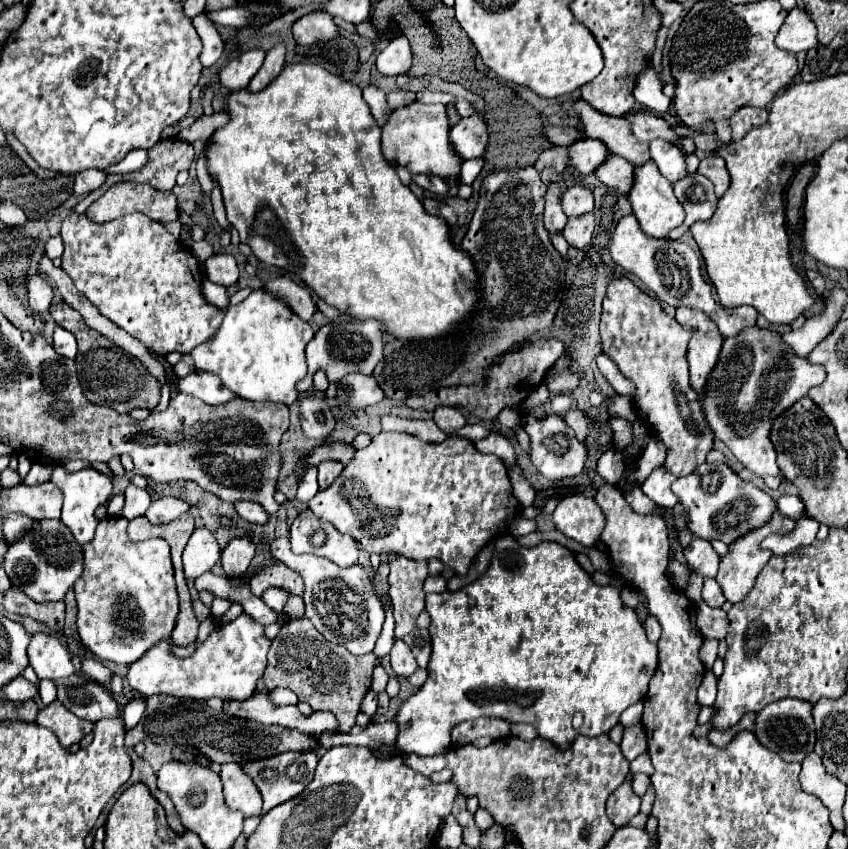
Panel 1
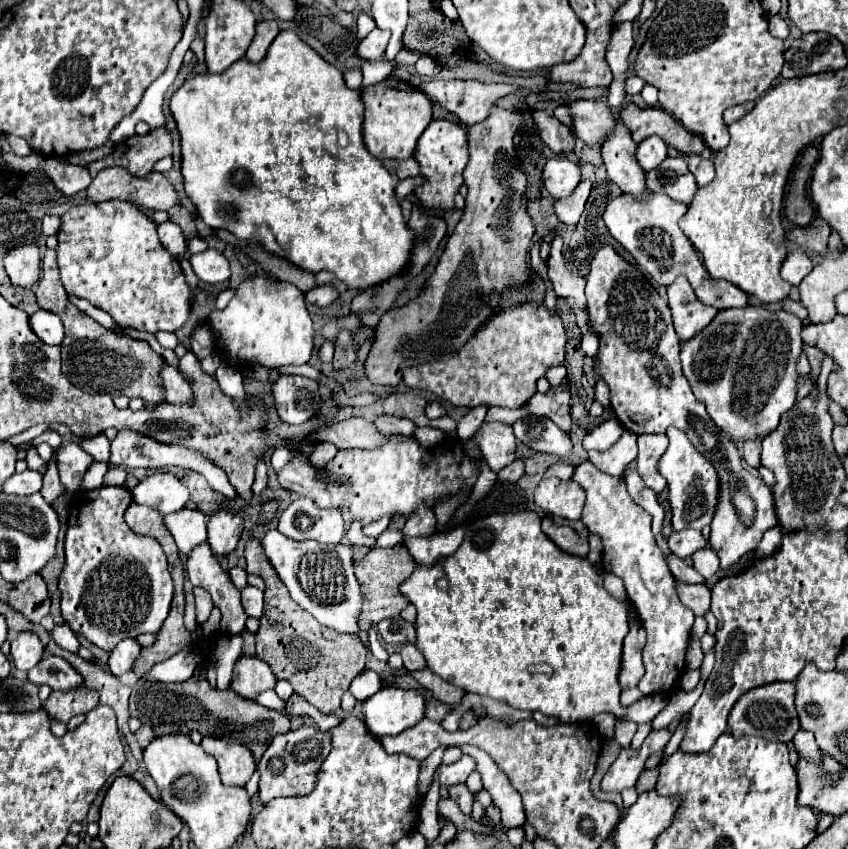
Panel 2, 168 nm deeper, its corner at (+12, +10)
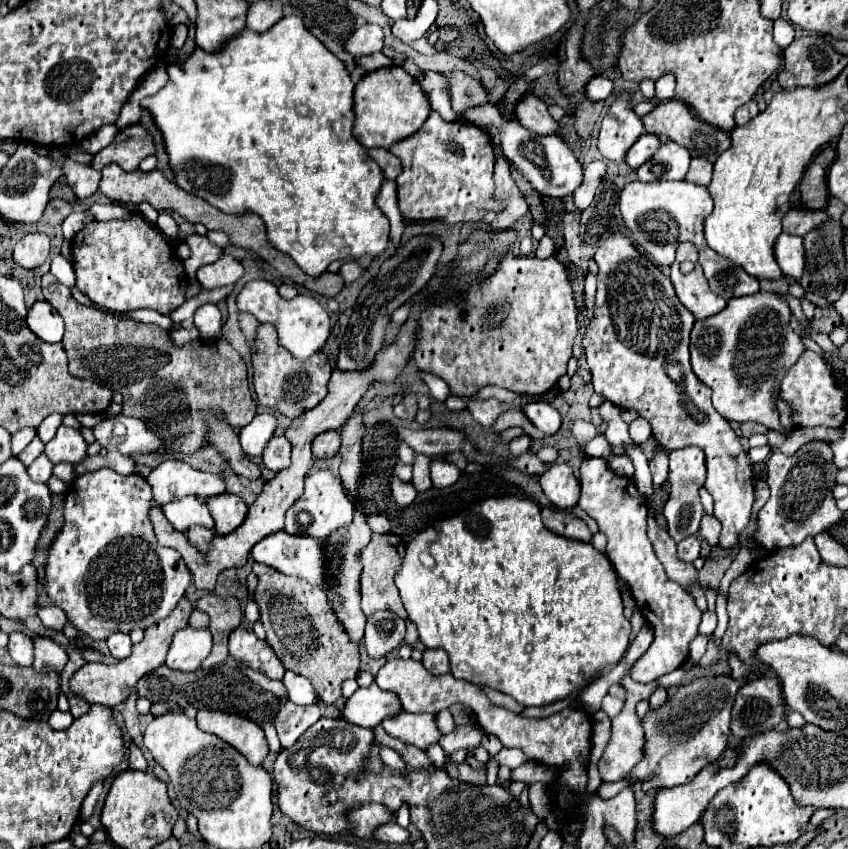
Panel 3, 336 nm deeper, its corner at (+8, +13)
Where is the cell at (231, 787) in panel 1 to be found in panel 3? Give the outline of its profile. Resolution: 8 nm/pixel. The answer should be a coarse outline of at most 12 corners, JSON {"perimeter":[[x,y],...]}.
{"perimeter":[[198,711],[202,731],[232,745],[250,765],[268,755],[256,723],[236,715]]}

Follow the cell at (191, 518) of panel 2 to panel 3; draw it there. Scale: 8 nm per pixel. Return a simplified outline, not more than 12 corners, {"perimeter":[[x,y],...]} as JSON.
{"perimeter":[[180,499],[164,507],[180,533],[194,525],[214,527],[202,499]]}

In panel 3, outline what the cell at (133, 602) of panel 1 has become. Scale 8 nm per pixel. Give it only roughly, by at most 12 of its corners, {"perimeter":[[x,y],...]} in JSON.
{"perimeter":[[84,473],[46,591],[92,639],[146,629],[190,571],[140,475]]}

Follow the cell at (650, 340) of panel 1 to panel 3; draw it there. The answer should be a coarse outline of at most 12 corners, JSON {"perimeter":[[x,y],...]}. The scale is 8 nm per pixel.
{"perimeter":[[624,235],[596,251],[594,393],[706,453],[732,548],[756,481],[692,373],[694,317]]}

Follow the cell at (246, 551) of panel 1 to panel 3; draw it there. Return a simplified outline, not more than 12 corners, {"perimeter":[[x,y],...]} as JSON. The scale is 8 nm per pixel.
{"perimeter":[[224,493],[208,499],[218,535],[228,535],[244,523],[246,503]]}

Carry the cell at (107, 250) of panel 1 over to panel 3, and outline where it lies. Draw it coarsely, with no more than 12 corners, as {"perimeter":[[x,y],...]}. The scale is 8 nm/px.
{"perimeter":[[140,213],[72,237],[76,287],[170,315],[188,277]]}

